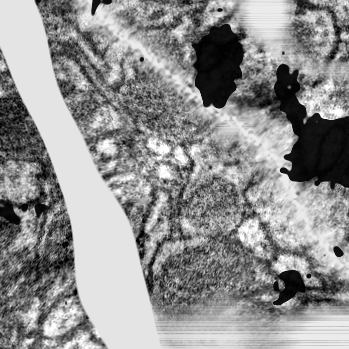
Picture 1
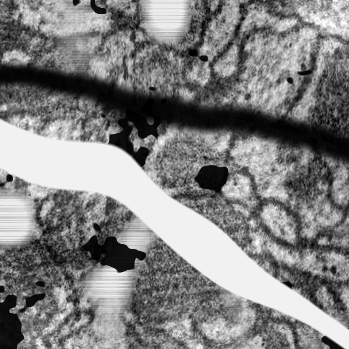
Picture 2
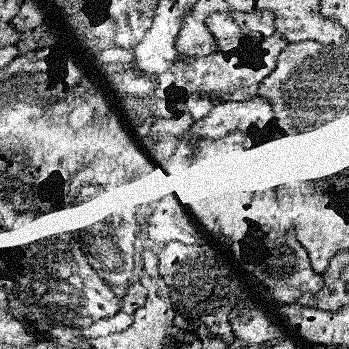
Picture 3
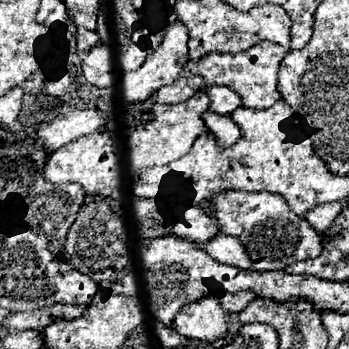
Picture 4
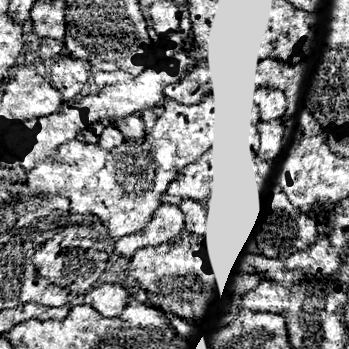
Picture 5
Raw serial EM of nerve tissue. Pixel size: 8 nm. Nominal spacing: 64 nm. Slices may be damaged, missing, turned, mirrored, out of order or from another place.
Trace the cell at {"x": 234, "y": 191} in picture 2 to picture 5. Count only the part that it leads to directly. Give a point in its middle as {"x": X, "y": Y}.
{"x": 198, "y": 221}

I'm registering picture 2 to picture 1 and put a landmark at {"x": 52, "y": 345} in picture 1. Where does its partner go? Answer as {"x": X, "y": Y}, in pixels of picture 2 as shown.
{"x": 84, "y": 324}

